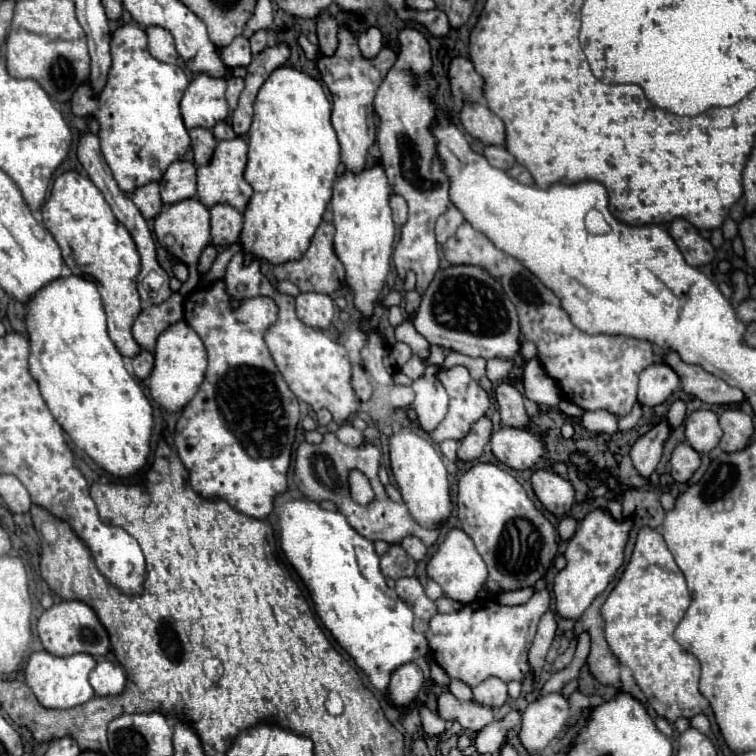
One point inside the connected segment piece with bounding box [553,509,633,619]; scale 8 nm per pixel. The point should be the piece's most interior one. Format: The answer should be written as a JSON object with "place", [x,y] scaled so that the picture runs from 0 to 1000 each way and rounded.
{"place":[786,733]}

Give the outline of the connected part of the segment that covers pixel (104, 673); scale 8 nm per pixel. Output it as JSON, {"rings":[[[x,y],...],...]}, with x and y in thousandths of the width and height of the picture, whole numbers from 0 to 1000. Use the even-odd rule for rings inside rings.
{"rings":[[[134,874],[118,893],[120,909],[126,911],[128,919],[157,919],[165,911],[165,888],[157,877],[147,874]]]}

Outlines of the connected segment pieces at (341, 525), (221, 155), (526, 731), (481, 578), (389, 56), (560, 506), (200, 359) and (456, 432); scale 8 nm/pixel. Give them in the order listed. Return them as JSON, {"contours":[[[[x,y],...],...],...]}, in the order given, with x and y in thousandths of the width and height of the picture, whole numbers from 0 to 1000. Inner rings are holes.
{"contours":[[[[388,660],[369,673],[369,708],[372,726],[380,742],[406,774],[425,824],[440,837],[446,851],[470,872],[470,877],[488,893],[491,903],[509,921],[517,890],[528,880],[560,869],[567,861],[567,853],[560,837],[546,835],[546,808],[509,771],[509,763],[501,753],[501,737],[493,726],[493,716],[478,710],[459,692],[454,679],[425,673],[422,665],[411,660]]],[[[311,181],[308,187],[290,187],[282,213],[276,218],[261,221],[261,261],[271,274],[282,274],[287,269],[300,269],[311,274],[316,282],[324,282],[324,274],[332,263],[332,245],[324,239],[321,226],[327,218],[327,187]]],[[[726,917],[700,930],[687,967],[687,980],[697,996],[716,996],[745,967],[753,946],[750,925],[742,917]]],[[[597,700],[591,705],[591,710],[586,713],[586,718],[581,721],[581,726],[575,729],[575,734],[570,737],[567,747],[565,747],[565,761],[581,771],[581,776],[586,779],[586,784],[612,800],[623,798],[631,792],[631,784],[642,776],[644,769],[644,750],[636,739],[636,734],[631,731],[623,710],[610,702],[610,700]]],[[[456,36],[448,38],[446,70],[440,75],[422,78],[422,94],[440,126],[438,157],[451,189],[451,213],[464,229],[478,229],[485,221],[485,200],[499,179],[493,128],[512,94],[520,89],[522,78],[525,75],[515,62],[507,62],[496,78],[483,78],[472,62],[472,52]]],[[[710,620],[701,639],[705,642],[710,660],[731,681],[747,681],[755,673],[761,663],[761,649],[750,634],[742,634],[726,620]]],[[[237,425],[229,430],[229,435],[221,435],[208,448],[205,462],[205,485],[197,499],[197,520],[205,533],[210,533],[218,544],[231,546],[239,544],[261,520],[274,488],[274,467],[269,459],[269,451],[245,430],[245,425]]],[[[618,485],[583,488],[581,504],[594,520],[594,544],[589,554],[578,562],[578,567],[567,573],[567,578],[575,586],[583,586],[589,581],[610,583],[620,573],[623,562],[636,554],[647,541],[647,522],[620,496]]]]}

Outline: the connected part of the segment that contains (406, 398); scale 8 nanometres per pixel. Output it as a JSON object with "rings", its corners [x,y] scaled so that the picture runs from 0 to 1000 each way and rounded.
{"rings":[[[520,509],[517,520],[515,520],[515,533],[520,538],[538,538],[546,533],[546,515],[544,512],[536,512],[536,509]]]}

